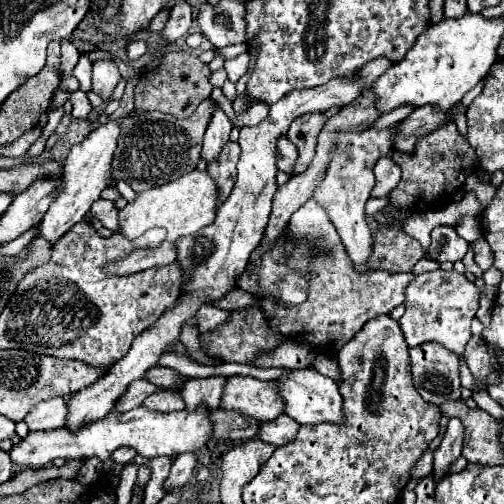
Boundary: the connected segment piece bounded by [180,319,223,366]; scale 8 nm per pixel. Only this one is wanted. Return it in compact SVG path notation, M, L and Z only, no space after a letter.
M195 319L188 320L183 325L183 330L181 331L180 336L180 340L187 348L190 358L200 364L207 366L221 365L223 363L222 361L207 356L203 350L199 348L201 347L198 339L199 331L197 330L198 327L195 322Z

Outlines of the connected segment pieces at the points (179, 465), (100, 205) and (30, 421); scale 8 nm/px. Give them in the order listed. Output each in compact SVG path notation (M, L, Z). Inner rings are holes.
M187 452L187 454L179 454L171 466L169 478L163 484L165 492L171 492L175 488L183 488L187 484L187 480L193 476L195 472L195 454Z
M97 200L93 206L91 206L91 216L95 216L97 220L101 220L101 224L109 230L117 230L117 208L111 200Z
M51 398L39 402L27 416L25 422L29 430L53 430L61 428L67 422L67 404L63 398Z

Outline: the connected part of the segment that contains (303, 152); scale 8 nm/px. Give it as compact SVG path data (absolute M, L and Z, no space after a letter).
M311 112L311 114L303 114L299 116L289 132L287 138L297 146L299 150L299 158L295 162L293 174L301 174L307 170L307 166L311 164L311 160L315 158L315 146L317 146L317 136L325 124L325 116L321 112Z

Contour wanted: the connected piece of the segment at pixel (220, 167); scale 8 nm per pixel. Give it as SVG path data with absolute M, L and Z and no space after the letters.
M227 142L219 154L217 160L213 160L211 164L207 164L207 172L211 174L211 178L217 184L219 190L219 202L217 206L221 206L235 184L235 176L237 176L237 162L239 162L239 144L237 142Z

